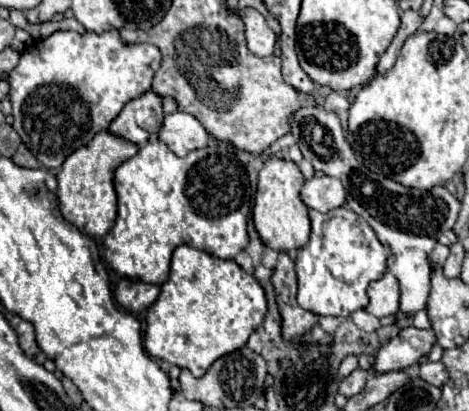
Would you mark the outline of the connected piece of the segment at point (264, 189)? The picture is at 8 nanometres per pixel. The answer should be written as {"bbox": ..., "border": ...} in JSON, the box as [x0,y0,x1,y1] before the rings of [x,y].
{"bbox":[254,159,310,251],"border":[[[268,159],[260,171],[258,191],[254,201],[254,227],[260,239],[272,249],[296,251],[308,243],[310,219],[308,207],[300,199],[300,189],[304,185],[304,175],[298,165],[290,159]]]}

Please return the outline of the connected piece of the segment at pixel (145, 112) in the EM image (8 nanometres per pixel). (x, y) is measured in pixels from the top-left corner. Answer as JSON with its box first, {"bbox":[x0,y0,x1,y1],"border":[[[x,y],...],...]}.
{"bbox":[110,89,164,145],"border":[[[152,89],[126,103],[120,115],[110,123],[110,131],[132,143],[146,145],[152,135],[160,131],[164,121],[162,97]]]}

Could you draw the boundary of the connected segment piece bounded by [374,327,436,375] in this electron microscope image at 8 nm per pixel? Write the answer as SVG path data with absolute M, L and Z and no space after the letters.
M402 329L398 337L390 339L380 351L374 355L374 371L376 373L388 373L394 369L408 369L410 365L418 363L422 355L430 353L436 337L432 329Z

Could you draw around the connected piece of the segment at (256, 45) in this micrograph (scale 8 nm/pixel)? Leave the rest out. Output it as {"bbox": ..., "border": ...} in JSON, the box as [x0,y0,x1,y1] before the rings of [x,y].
{"bbox":[240,9,276,57],"border":[[[242,9],[240,17],[246,25],[246,41],[248,41],[248,49],[258,55],[258,57],[268,57],[274,51],[274,43],[276,43],[276,35],[274,31],[268,27],[266,19],[262,17],[262,13],[258,13],[256,9]]]}

